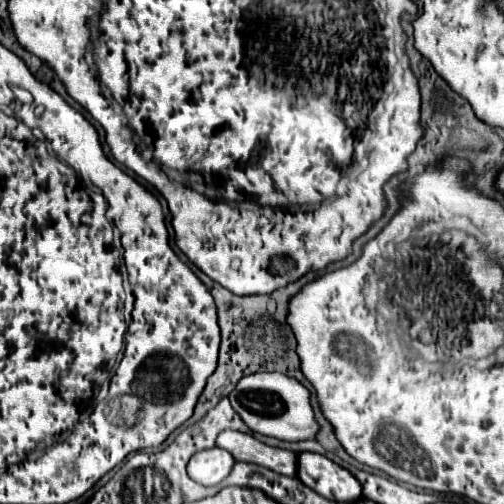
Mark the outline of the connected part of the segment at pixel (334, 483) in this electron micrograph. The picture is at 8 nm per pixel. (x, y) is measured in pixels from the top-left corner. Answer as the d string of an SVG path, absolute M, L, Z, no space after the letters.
M299 452L297 458L297 480L317 494L335 502L353 502L355 498L361 498L361 484L339 464L315 452Z

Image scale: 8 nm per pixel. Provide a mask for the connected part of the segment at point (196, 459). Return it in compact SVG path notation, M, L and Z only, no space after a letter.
M215 446L197 452L187 464L187 474L191 480L199 482L201 486L217 486L223 478L227 478L233 464L235 464L233 456L227 450Z

